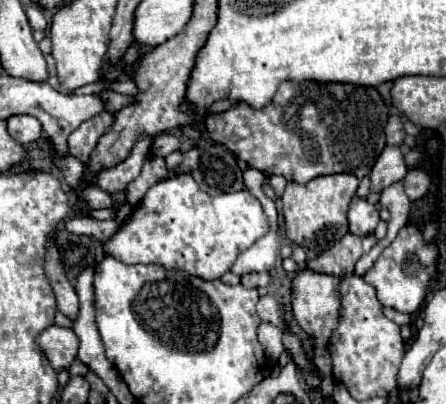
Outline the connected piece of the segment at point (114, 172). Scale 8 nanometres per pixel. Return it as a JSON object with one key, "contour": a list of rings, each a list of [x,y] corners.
{"contour":[[[139,136],[133,150],[129,152],[129,156],[119,162],[117,166],[111,166],[107,170],[99,170],[95,174],[95,182],[101,190],[105,190],[107,194],[115,194],[115,192],[125,192],[129,182],[133,182],[141,168],[143,168],[143,162],[145,158],[149,156],[149,150],[151,150],[151,138],[147,136]]]}

